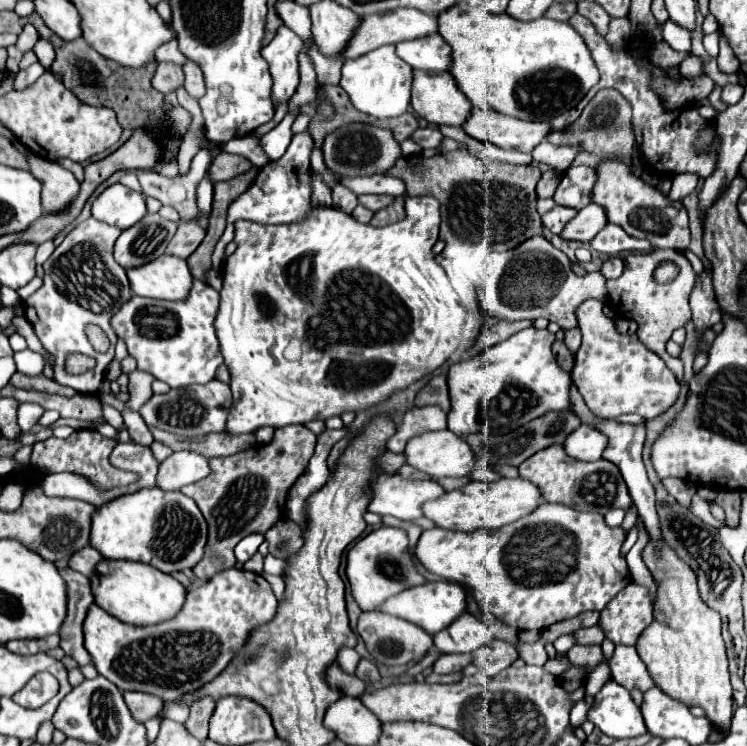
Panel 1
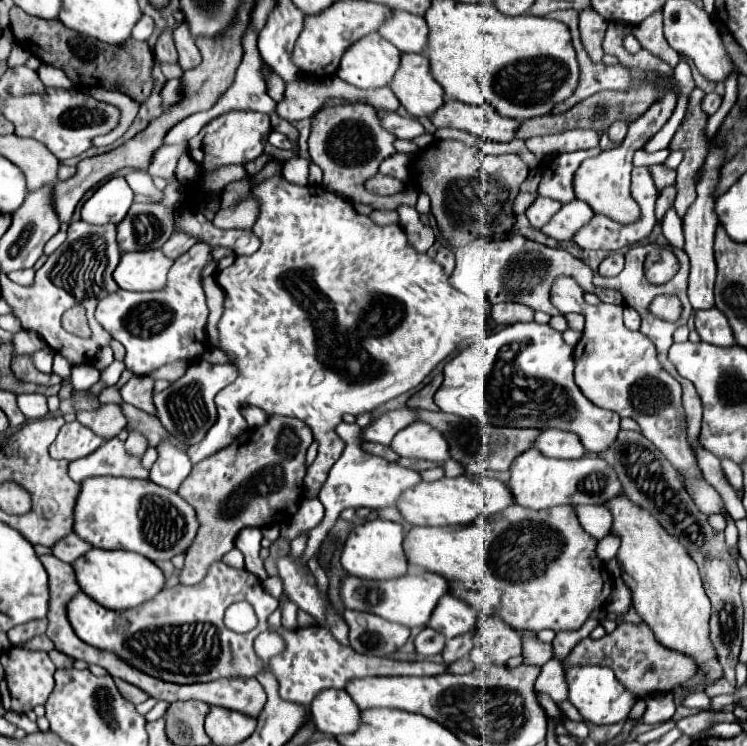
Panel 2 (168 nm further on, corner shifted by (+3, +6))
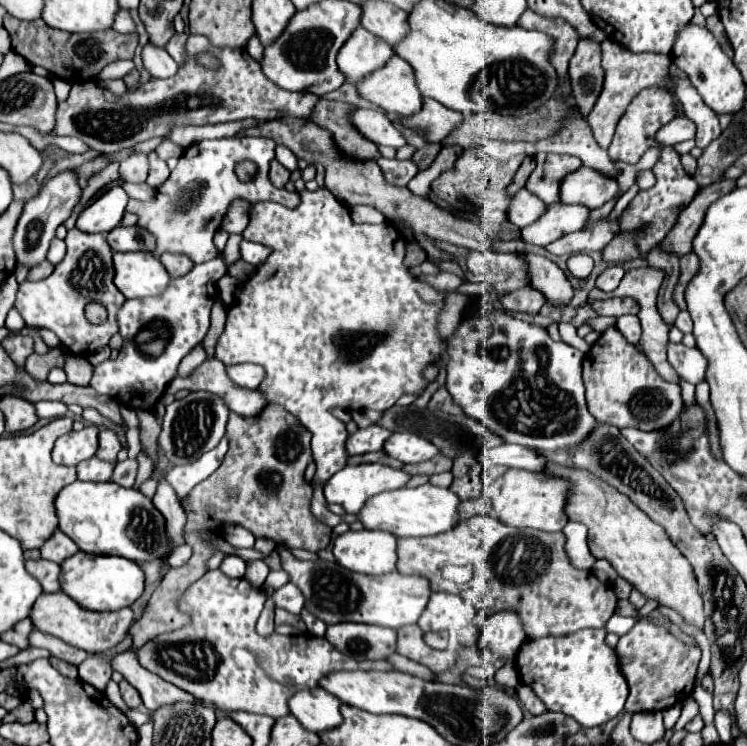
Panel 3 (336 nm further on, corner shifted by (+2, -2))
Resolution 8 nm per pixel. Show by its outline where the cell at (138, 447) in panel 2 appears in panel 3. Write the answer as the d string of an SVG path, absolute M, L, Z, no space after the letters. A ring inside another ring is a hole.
M128 458L128 460L124 460L124 462L118 462L114 470L116 470L116 472L114 472L114 482L116 482L116 484L120 484L120 486L124 486L124 488L134 486L136 474L138 474L138 462L136 462L136 460Z

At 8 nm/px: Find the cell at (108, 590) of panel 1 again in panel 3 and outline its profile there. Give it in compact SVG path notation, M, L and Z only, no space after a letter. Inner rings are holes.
M78 552L70 560L64 560L60 566L62 566L62 592L66 592L86 610L96 612L120 610L132 606L144 594L144 572L132 560L116 556L90 556Z

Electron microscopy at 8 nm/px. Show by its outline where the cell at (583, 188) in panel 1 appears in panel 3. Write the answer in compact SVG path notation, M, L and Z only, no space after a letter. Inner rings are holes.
M538 154L536 170L530 174L526 188L546 204L560 202L560 184L566 174L578 170L582 160L566 154Z

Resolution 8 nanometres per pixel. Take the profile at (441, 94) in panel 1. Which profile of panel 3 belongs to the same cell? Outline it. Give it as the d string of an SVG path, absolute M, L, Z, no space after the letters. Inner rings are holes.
M392 56L386 68L374 72L358 84L358 92L386 112L396 112L402 116L414 116L422 110L424 98L418 90L414 68L400 56Z

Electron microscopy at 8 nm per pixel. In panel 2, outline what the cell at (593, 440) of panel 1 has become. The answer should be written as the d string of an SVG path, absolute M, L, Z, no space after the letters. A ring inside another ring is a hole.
M555 428L543 430L537 436L537 440L533 440L531 448L539 450L547 458L581 458L581 456L585 456L585 448L575 434L555 430Z

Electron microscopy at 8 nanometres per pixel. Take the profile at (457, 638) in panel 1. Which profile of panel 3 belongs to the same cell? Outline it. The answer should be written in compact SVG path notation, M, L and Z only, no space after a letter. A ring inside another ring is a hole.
M434 592L430 604L426 606L426 612L422 612L418 626L422 632L456 632L464 626L468 626L474 618L474 608L468 608L468 604L454 594L446 592Z

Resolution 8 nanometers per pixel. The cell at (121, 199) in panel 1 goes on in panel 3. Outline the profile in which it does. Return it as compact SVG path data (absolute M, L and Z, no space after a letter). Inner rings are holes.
M114 186L106 190L96 202L92 202L80 212L76 228L82 232L108 234L122 222L128 200L130 198L122 186Z

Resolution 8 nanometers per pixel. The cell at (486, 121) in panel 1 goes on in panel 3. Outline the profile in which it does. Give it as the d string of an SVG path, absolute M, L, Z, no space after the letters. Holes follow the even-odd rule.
M426 98L426 108L418 112L418 116L406 118L404 124L408 128L422 128L428 132L428 142L442 142L454 128L458 128L464 122L464 114L450 110L442 106L434 98Z

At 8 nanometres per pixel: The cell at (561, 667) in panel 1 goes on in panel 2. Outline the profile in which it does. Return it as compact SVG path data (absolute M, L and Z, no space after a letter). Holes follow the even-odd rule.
M621 622L615 632L603 636L601 640L585 638L581 640L573 652L567 658L569 664L599 664L607 666L617 674L617 680L625 684L629 692L633 692L635 698L645 698L661 692L669 692L675 686L685 684L685 680L691 680L697 672L695 660L691 656L685 656L683 652L673 652L671 648L665 648L663 644L657 644L653 630L641 624L629 624Z

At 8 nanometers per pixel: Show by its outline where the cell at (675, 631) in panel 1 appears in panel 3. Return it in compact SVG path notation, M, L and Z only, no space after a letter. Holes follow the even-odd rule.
M550 462L546 472L568 478L574 484L566 514L570 520L588 526L588 546L596 558L608 560L614 570L646 600L656 600L660 606L676 610L686 624L704 628L704 608L694 570L658 524L654 524L628 496L622 496L608 484L602 484L602 480L590 476L586 470Z

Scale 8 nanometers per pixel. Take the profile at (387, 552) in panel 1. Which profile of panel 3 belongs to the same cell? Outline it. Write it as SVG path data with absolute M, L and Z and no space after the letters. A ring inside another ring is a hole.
M348 530L334 542L336 562L352 572L380 576L396 572L396 536L382 530Z

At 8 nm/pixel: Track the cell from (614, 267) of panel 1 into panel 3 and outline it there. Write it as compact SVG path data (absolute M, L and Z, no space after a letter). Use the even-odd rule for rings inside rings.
M612 264L596 278L596 286L604 292L612 292L620 284L622 276L624 276L624 268L618 266L618 264Z

